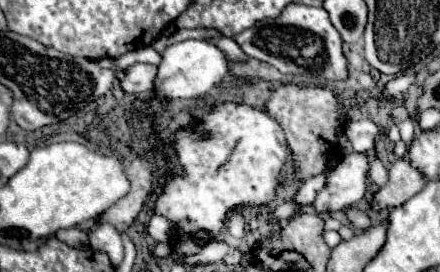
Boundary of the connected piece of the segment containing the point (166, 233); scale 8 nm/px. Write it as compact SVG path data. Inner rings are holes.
M154 215L148 223L148 235L154 241L168 241L170 239L170 229L172 229L172 225L164 217L158 217L158 215Z

